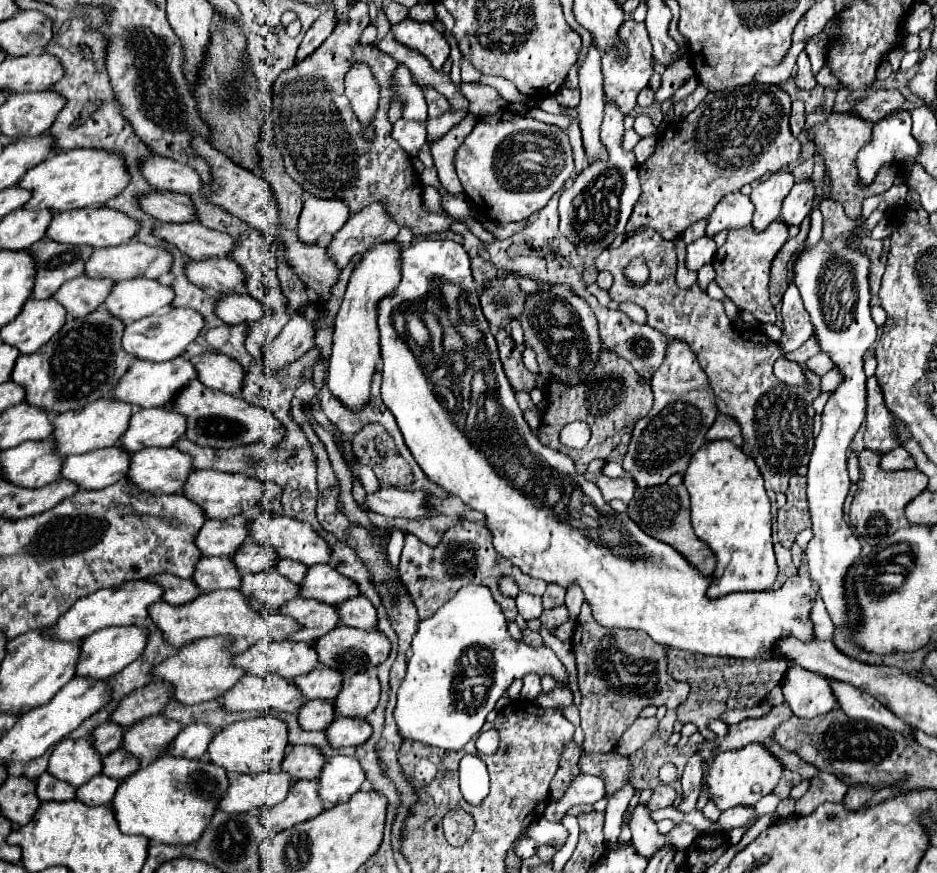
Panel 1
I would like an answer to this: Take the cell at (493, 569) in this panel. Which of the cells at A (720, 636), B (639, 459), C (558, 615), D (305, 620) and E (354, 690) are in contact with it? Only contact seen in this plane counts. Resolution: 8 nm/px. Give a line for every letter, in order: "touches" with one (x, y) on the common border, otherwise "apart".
A: touches (509, 560)
B: apart
C: apart
D: apart
E: apart

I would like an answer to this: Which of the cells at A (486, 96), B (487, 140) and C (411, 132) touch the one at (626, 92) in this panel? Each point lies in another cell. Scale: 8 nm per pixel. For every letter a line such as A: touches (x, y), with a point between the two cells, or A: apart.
A: apart
B: apart
C: apart

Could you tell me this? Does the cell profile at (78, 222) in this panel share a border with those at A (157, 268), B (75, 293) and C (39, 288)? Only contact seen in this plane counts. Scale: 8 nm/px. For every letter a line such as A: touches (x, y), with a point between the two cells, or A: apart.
A: touches (114, 245)
B: apart
C: touches (69, 245)

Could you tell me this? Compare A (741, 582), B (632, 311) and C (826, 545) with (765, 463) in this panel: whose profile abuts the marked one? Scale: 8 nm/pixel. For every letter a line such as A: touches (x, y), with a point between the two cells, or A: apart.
A: touches (756, 466)
B: touches (638, 306)
C: touches (811, 452)

